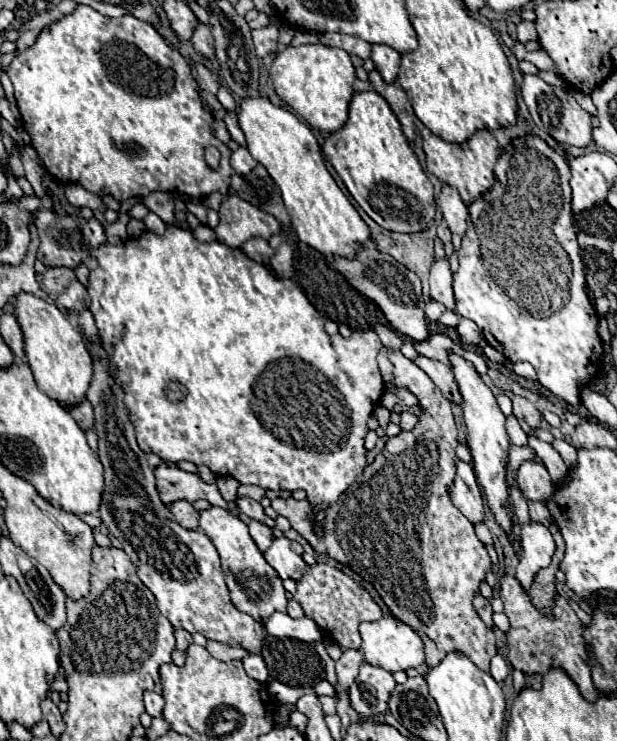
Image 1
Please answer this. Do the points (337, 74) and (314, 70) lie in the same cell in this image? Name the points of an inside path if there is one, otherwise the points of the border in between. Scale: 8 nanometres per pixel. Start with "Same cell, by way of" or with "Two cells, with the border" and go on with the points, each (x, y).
Same cell, by way of (325, 69)

